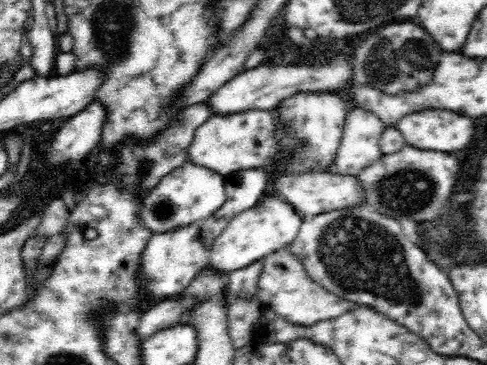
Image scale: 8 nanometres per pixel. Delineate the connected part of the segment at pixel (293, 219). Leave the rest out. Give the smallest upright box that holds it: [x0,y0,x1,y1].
[208,190,306,274]

